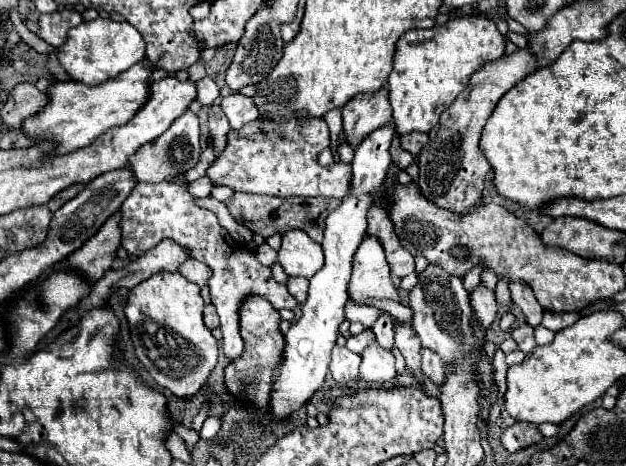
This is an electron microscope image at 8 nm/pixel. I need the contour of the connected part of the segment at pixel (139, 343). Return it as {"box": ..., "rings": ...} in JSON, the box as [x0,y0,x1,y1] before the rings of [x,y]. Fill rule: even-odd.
{"box":[125,272,219,398],"rings":[[[161,272],[143,280],[129,292],[125,306],[135,356],[149,376],[177,398],[195,396],[217,366],[219,346],[211,330],[203,324],[203,306],[199,286],[185,280],[179,272]]]}

